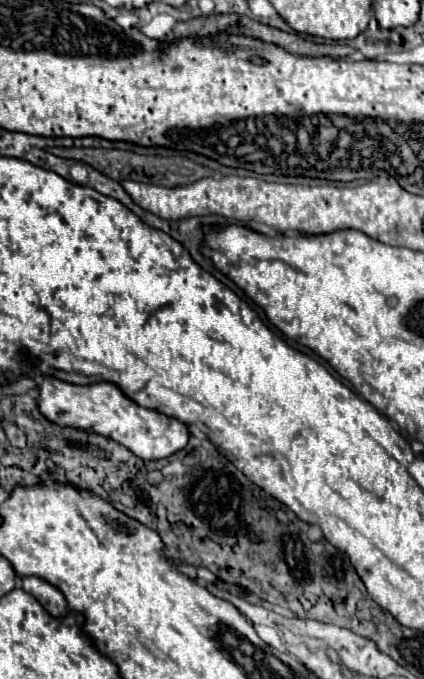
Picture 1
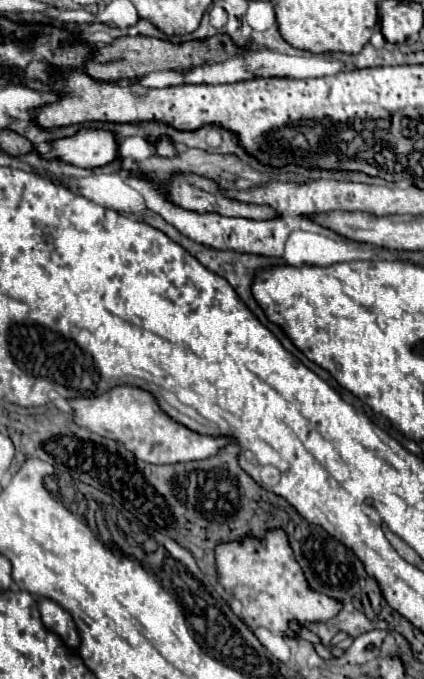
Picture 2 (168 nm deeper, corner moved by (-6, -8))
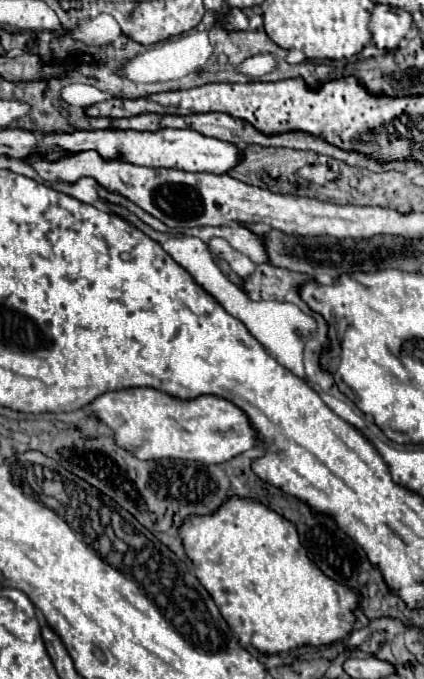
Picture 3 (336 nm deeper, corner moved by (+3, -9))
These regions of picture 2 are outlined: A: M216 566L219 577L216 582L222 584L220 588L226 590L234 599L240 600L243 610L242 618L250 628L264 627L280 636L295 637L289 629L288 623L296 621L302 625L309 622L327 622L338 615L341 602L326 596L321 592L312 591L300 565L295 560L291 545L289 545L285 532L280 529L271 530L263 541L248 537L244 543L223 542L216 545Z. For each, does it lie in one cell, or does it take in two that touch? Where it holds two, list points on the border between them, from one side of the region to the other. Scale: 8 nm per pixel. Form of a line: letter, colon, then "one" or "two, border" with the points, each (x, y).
A: one

